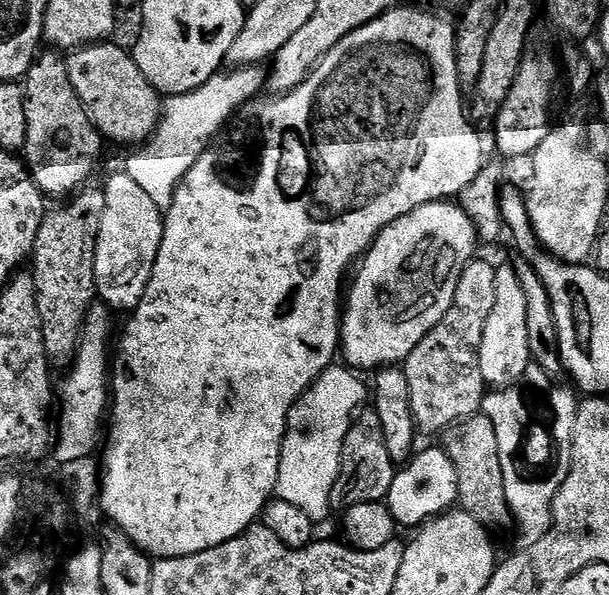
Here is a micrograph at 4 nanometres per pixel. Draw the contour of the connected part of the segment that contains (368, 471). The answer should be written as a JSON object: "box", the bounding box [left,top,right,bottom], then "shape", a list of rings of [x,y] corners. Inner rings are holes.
{"box":[329,411,395,514],"shape":[[[362,411],[349,426],[341,455],[339,478],[335,478],[335,486],[331,490],[329,507],[337,514],[343,514],[351,506],[359,506],[363,502],[382,502],[391,490],[395,465],[391,454],[387,454],[383,426],[379,426],[376,412],[365,411]]]}

